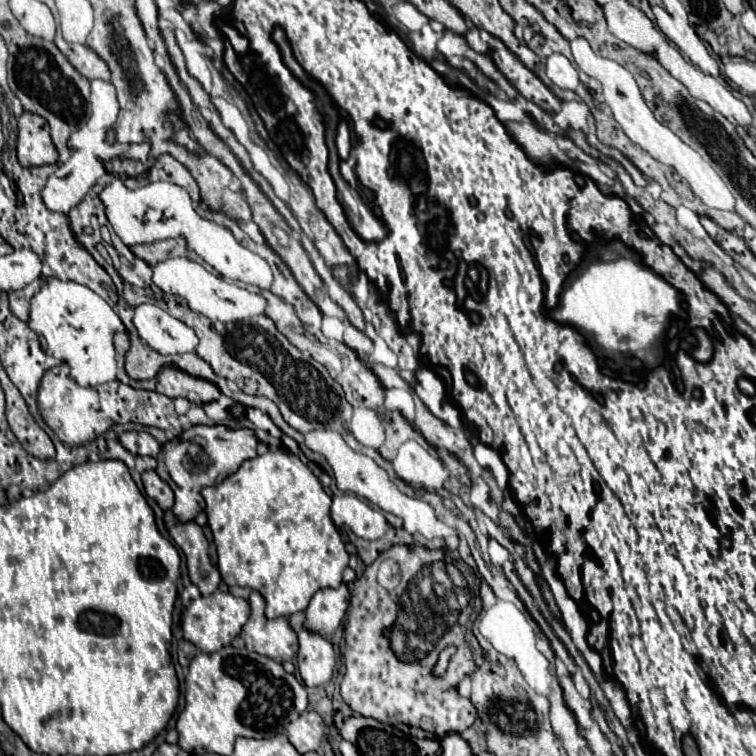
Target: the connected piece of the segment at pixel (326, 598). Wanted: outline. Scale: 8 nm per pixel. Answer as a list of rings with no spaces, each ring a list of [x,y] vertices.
[[[345,583],[337,589],[319,589],[305,611],[305,629],[329,639],[341,625],[349,599],[351,595]]]

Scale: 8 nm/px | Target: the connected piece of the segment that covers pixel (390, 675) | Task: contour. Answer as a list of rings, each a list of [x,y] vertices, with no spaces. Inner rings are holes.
[[[395,545],[381,553],[363,573],[361,579],[357,579],[353,585],[351,585],[351,609],[347,613],[347,623],[345,623],[345,677],[341,681],[341,697],[343,701],[359,715],[363,717],[373,717],[381,723],[389,723],[413,737],[427,737],[427,739],[443,739],[445,735],[449,733],[463,733],[465,729],[469,729],[473,725],[473,721],[477,719],[477,711],[475,707],[471,705],[469,699],[461,697],[459,691],[457,691],[457,685],[463,681],[463,677],[467,673],[473,673],[481,663],[483,663],[483,655],[481,655],[481,647],[479,643],[475,641],[473,633],[471,633],[471,621],[467,615],[463,615],[457,625],[453,629],[447,631],[447,635],[443,635],[443,639],[439,641],[436,647],[421,661],[417,663],[403,663],[399,661],[391,647],[389,647],[389,639],[383,635],[385,629],[389,629],[395,621],[395,615],[399,611],[399,605],[397,605],[397,599],[399,595],[406,590],[409,579],[417,575],[417,571],[422,568],[422,565],[434,563],[440,560],[444,560],[445,553],[443,550],[430,550],[418,545]],[[445,647],[457,647],[457,653],[449,659],[449,667],[445,671],[445,675],[437,677],[433,675],[433,667],[437,665],[437,657],[439,653],[445,649]]]

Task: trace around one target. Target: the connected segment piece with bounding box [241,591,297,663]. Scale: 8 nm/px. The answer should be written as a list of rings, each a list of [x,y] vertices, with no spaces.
[[[251,591],[249,605],[251,615],[241,629],[241,639],[245,641],[247,649],[279,663],[291,661],[297,655],[297,635],[289,627],[289,621],[285,617],[269,621],[263,613],[265,601],[257,591]]]

